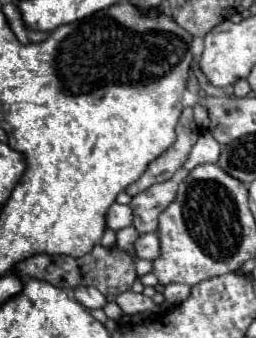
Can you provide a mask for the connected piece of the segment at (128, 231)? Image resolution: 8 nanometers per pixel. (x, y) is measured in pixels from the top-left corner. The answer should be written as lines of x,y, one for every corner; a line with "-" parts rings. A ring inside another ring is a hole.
130,225
130,227
120,229
120,231
116,233
116,237
118,237
116,245
118,245
118,247
122,247
124,251
128,251
130,255
134,255
134,239
138,239
138,231

